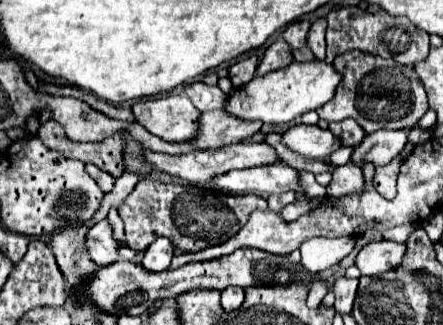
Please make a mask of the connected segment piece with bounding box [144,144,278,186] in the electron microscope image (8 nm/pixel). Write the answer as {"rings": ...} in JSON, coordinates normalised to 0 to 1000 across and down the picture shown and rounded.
{"rings":[[[524,443],[506,449],[497,462],[465,462],[465,468],[433,468],[433,474],[406,474],[406,480],[379,480],[379,474],[352,474],[352,468],[325,468],[325,492],[384,542],[411,548],[420,566],[474,566],[474,548],[488,535],[506,535],[528,517],[573,517],[573,511],[596,511],[596,505],[619,505],[628,492],[623,468],[605,443]]]}

